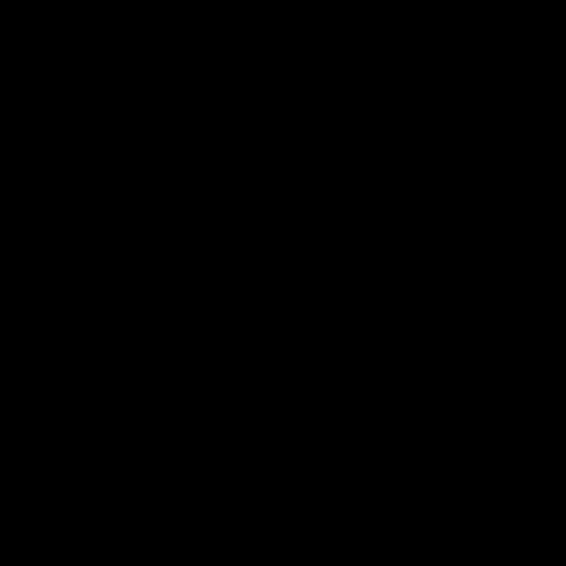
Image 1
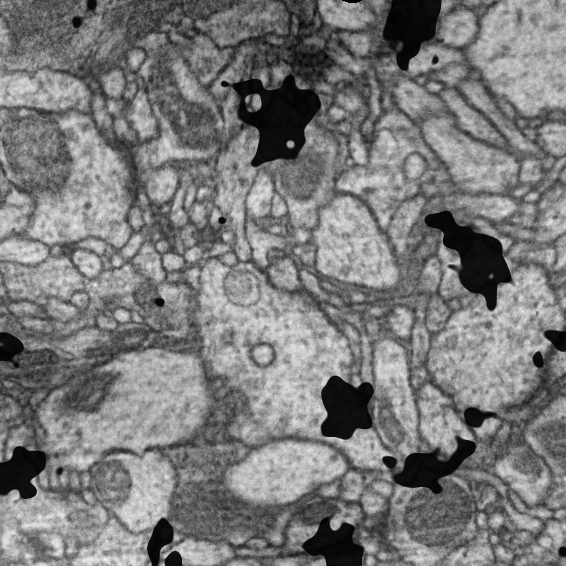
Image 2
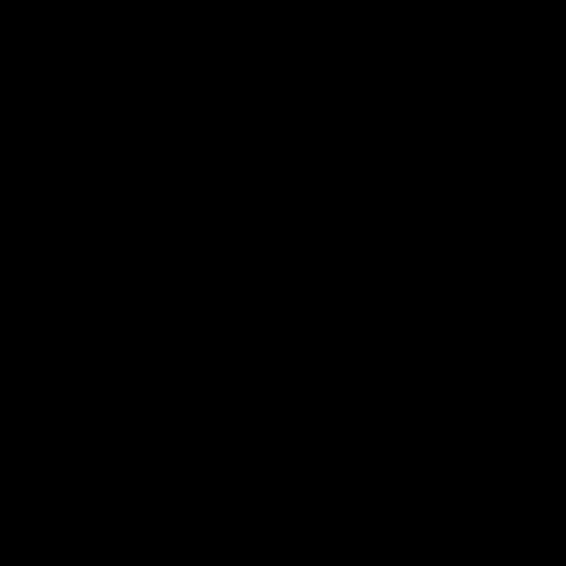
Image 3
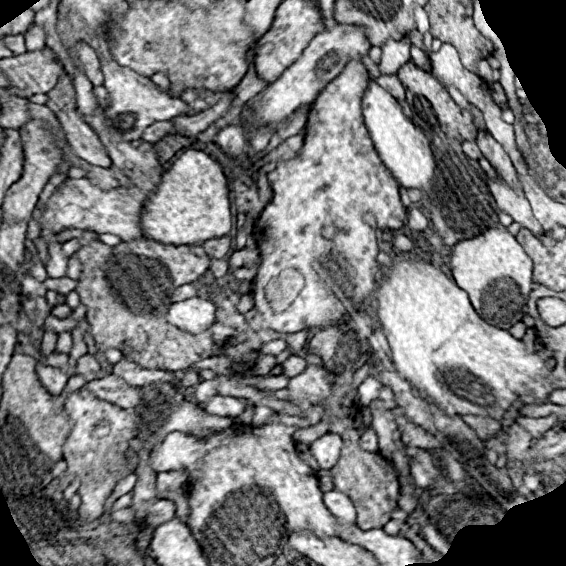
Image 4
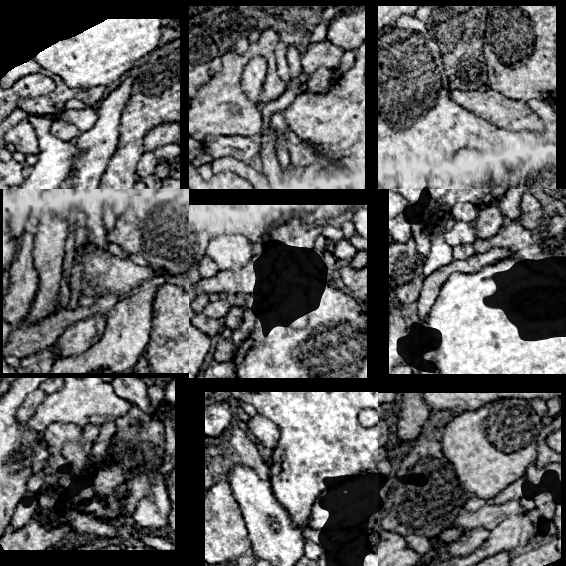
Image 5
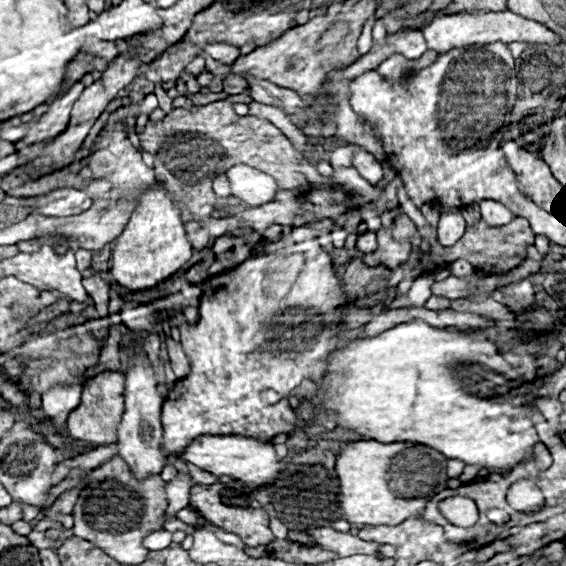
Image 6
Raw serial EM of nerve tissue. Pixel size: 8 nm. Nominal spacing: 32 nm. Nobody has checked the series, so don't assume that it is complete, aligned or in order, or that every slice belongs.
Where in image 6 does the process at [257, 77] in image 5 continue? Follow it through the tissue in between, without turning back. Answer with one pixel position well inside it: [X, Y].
[334, 36]

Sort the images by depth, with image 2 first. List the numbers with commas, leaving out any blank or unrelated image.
2, 4, 6, 5

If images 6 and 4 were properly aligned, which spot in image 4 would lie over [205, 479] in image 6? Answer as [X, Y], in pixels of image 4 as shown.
[398, 90]

